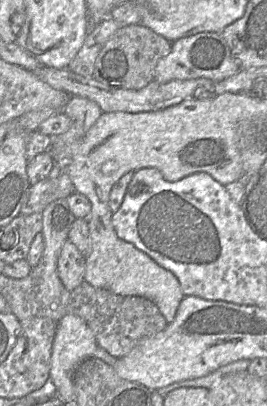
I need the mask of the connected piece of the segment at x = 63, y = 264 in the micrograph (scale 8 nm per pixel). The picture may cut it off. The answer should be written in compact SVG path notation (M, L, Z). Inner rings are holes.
M68 240L60 250L57 273L62 284L69 292L85 281L85 257Z

